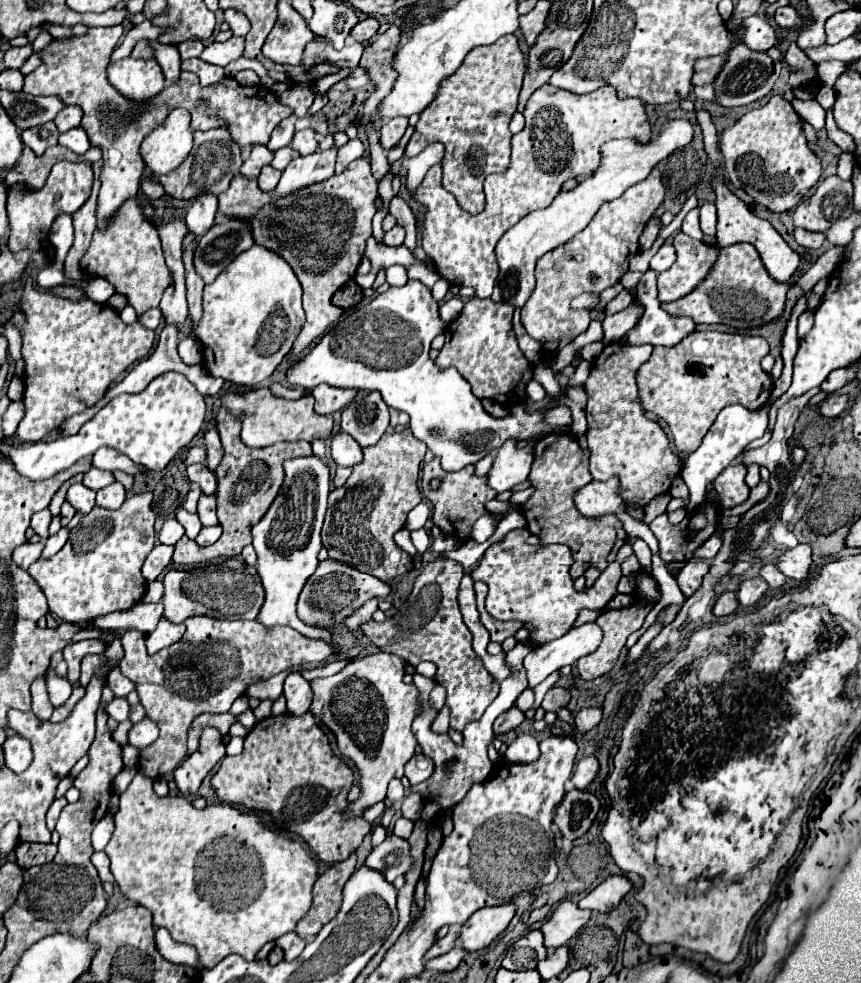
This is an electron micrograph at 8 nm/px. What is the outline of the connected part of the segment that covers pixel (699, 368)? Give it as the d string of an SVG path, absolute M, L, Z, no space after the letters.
M715 330L693 332L671 348L655 346L651 358L637 372L641 406L669 424L679 452L691 454L701 446L705 432L725 406L741 404L755 410L771 398L773 380L759 364L767 354L769 344L763 336Z

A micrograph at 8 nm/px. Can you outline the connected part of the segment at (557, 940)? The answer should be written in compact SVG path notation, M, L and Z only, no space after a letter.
M563 900L557 910L553 912L553 916L549 920L543 922L541 932L545 934L545 948L559 948L569 944L569 940L587 926L589 918L591 918L591 910L581 910L575 902L571 900Z

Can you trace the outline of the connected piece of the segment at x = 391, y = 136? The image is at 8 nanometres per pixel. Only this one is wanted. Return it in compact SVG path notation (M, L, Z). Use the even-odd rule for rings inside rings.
M397 116L397 118L389 120L389 122L385 122L385 124L381 126L381 130L379 130L383 148L385 148L385 150L393 148L393 146L401 140L401 136L405 134L405 130L407 130L407 118L405 118L405 116Z

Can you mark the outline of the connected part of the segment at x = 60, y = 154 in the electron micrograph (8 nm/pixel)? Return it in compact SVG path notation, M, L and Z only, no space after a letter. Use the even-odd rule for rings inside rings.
M51 146L45 150L43 156L35 156L35 152L31 152L29 148L23 150L23 156L17 164L17 168L11 168L9 174L5 176L5 184L19 184L25 182L27 186L33 188L41 188L53 168L55 162L59 160L69 160L69 162L81 162L81 160L89 160L89 162L97 162L101 160L101 150L99 148L91 148L85 156L77 156L73 152L69 152L69 148L63 146Z

